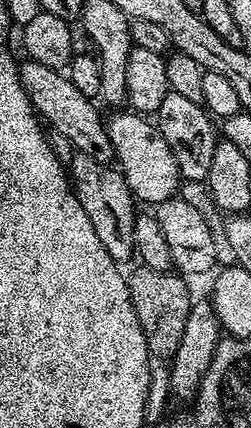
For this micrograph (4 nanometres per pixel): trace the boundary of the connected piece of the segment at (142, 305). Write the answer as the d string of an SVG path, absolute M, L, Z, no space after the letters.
M143 265L137 268L133 275L127 276L128 288L134 313L138 313L138 325L142 325L142 333L146 337L149 356L153 360L171 361L174 353L178 353L178 345L182 345L186 316L190 314L194 302L194 295L188 292L189 280L172 271L155 271Z

